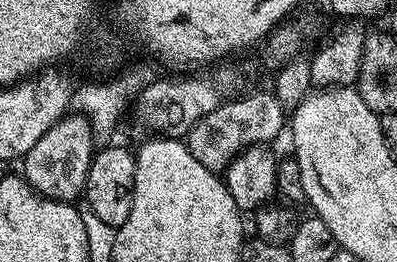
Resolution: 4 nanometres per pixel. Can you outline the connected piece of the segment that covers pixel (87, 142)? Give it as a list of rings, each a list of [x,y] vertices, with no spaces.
[[[68,113],[63,116],[29,153],[21,160],[21,174],[26,179],[27,184],[35,190],[41,192],[50,199],[56,199],[62,203],[69,203],[79,198],[86,192],[87,178],[91,168],[91,158],[94,157],[97,144],[97,134],[92,127],[92,122],[83,113]]]

